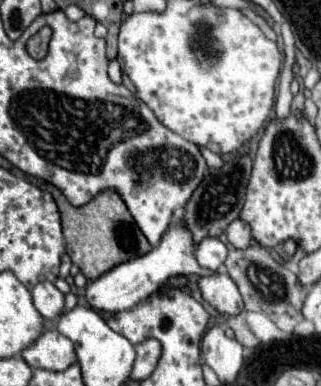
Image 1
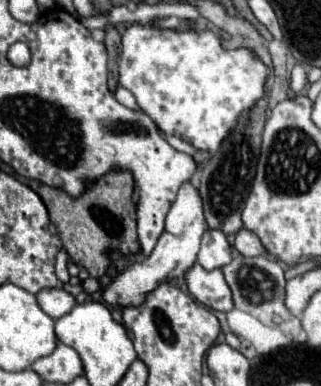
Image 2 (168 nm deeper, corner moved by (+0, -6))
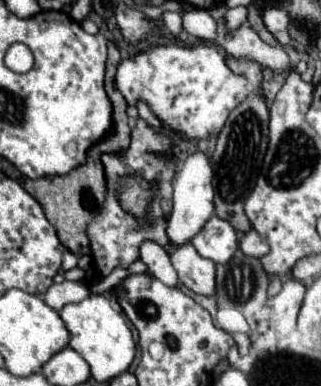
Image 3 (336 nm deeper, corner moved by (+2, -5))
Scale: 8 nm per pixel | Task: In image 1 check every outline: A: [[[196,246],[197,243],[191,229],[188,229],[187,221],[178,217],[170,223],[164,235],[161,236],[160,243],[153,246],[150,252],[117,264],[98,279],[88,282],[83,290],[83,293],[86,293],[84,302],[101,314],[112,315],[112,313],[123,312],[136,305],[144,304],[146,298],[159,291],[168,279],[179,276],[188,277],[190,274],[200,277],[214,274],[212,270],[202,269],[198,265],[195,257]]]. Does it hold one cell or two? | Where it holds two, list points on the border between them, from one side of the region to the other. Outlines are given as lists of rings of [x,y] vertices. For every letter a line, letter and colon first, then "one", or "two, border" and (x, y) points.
A: one

